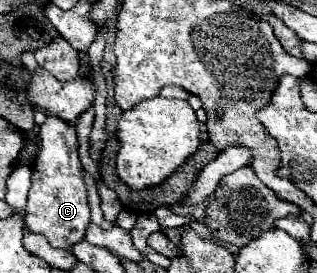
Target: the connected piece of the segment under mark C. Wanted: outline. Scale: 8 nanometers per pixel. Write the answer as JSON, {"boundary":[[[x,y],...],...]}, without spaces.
{"boundary":[[[48,117],[40,127],[42,151],[32,167],[32,187],[26,205],[26,227],[48,239],[52,247],[70,249],[84,239],[86,227],[90,223],[90,207],[86,199],[86,187],[82,179],[82,163],[78,157],[76,131],[70,123]]]}

